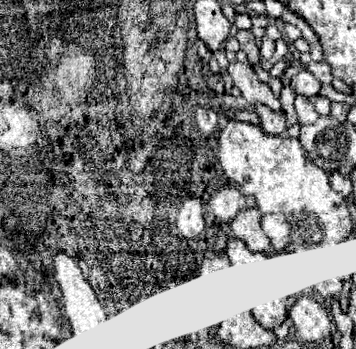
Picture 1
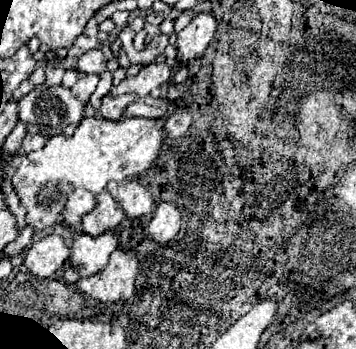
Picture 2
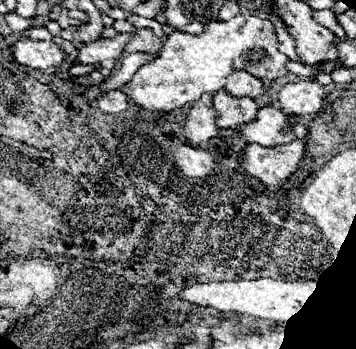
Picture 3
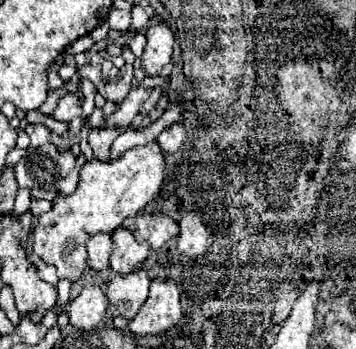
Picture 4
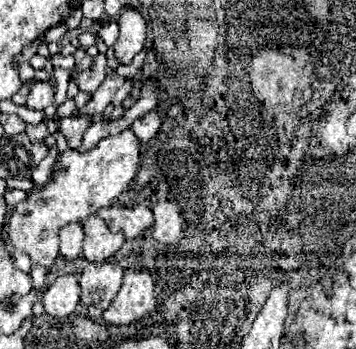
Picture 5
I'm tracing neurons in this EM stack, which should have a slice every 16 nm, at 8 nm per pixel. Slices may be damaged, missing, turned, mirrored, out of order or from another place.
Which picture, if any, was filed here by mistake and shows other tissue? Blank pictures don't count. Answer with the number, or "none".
none

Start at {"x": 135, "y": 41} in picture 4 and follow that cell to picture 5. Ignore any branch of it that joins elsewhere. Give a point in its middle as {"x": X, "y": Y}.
{"x": 108, "y": 34}

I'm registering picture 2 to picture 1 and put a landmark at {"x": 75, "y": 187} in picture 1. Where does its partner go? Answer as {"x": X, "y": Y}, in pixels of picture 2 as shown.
{"x": 282, "y": 229}

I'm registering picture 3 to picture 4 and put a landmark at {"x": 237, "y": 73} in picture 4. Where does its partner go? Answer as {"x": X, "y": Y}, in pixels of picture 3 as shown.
{"x": 26, "y": 136}

